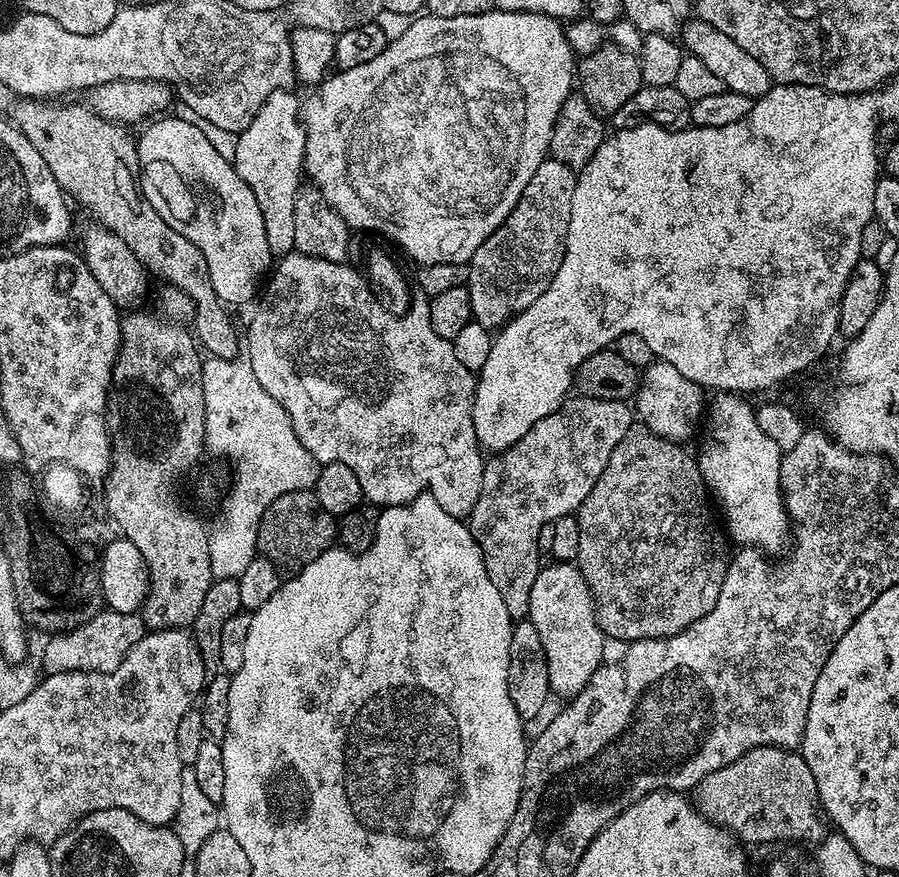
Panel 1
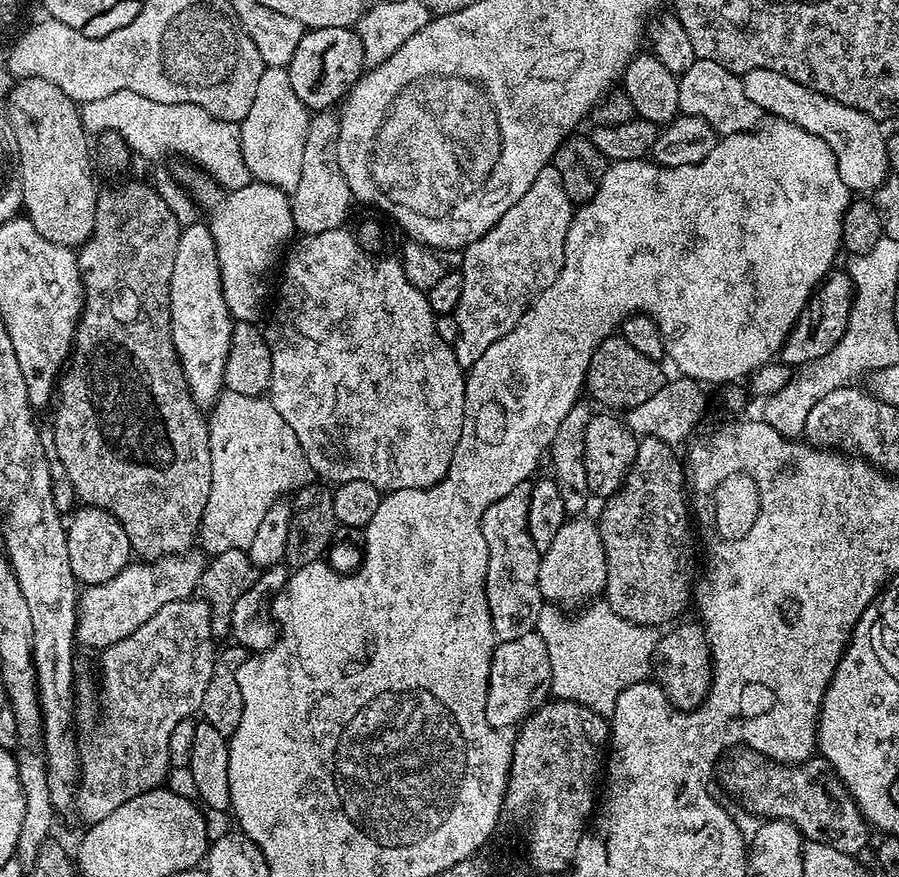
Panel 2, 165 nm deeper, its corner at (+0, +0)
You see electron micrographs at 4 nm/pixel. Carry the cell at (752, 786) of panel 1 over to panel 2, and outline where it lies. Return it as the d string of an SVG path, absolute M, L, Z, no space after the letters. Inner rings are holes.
M740 746L729 751L718 764L718 784L725 788L740 803L743 811L751 812L757 818L788 820L795 824L805 841L813 844L829 844L842 854L859 857L860 851L868 844L870 825L858 810L854 798L838 778L838 774L822 758L813 758L802 764L783 764L755 752L749 746Z

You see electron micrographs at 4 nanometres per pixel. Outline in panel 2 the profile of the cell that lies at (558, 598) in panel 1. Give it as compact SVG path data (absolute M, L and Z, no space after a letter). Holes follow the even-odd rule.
M569 518L554 537L550 550L540 557L538 586L545 601L564 610L572 610L599 597L606 586L606 554L602 546L600 529L588 518ZM597 595L597 596L596 596ZM592 596L592 597L591 597ZM584 600L584 601L583 601ZM581 603L581 604L580 604ZM575 604L580 604L576 605ZM573 607L573 608L572 608Z

